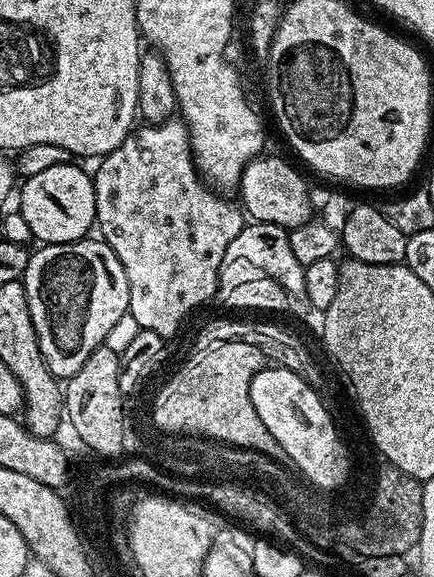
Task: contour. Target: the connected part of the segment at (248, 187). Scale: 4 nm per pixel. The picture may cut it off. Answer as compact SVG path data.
M260 154L250 160L239 179L237 192L243 195L242 207L246 215L260 224L276 224L288 230L307 224L313 218L313 212L311 194L302 174L289 161L267 155Z

